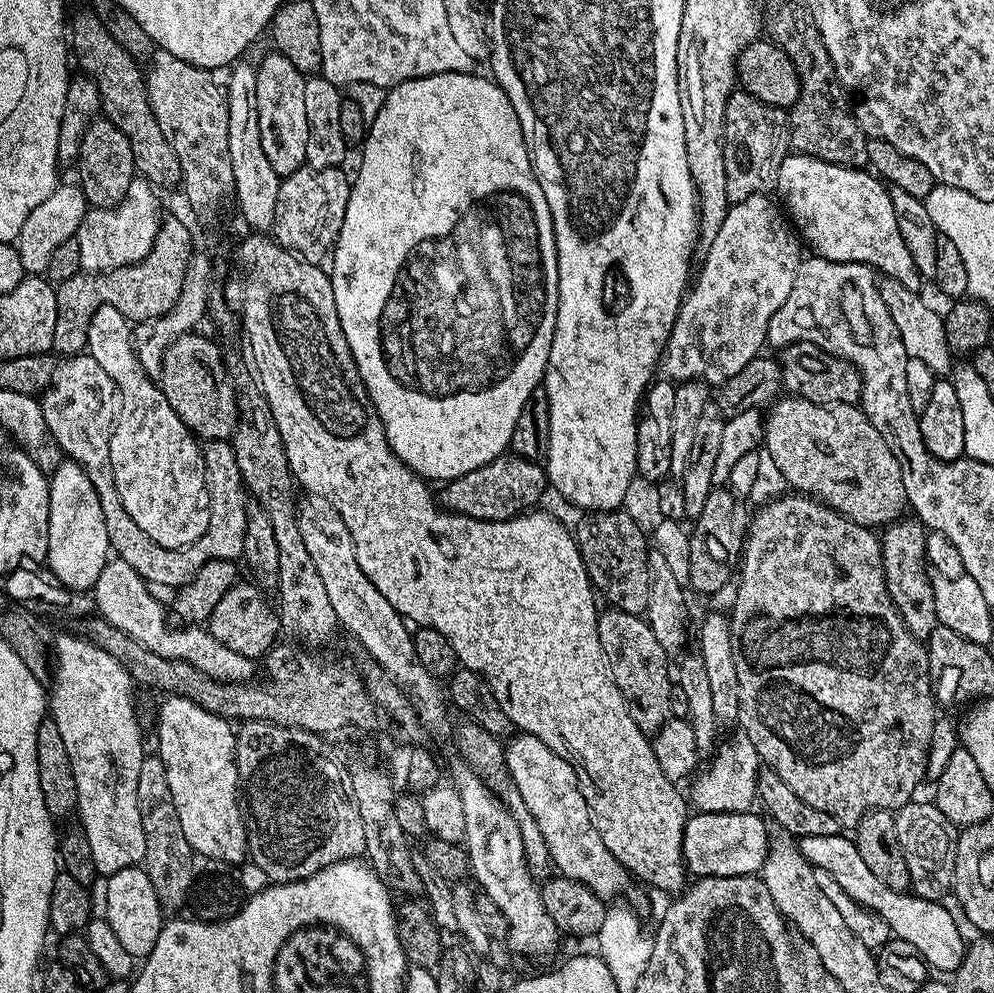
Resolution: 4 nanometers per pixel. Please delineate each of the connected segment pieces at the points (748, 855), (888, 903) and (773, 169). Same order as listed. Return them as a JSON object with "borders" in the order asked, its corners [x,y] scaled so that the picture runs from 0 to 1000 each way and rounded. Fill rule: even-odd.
{"borders":[[[[758,817],[705,818],[695,821],[688,831],[689,871],[699,883],[740,883],[764,879],[774,857],[775,838]]],[[[843,840],[843,841],[827,841],[826,843],[816,843],[809,842],[804,845],[803,851],[804,856],[808,860],[808,862],[816,869],[819,874],[829,875],[834,878],[835,881],[838,882],[838,886],[843,888],[847,896],[851,898],[851,900],[855,901],[855,903],[862,907],[862,909],[868,911],[868,913],[873,914],[883,921],[886,922],[887,925],[892,927],[892,932],[895,936],[899,937],[899,943],[902,947],[910,947],[911,949],[915,949],[915,953],[920,953],[920,957],[924,957],[924,961],[930,966],[930,970],[934,972],[935,976],[941,977],[942,975],[946,979],[954,979],[954,981],[961,981],[963,977],[966,976],[966,970],[970,968],[970,960],[972,958],[972,948],[970,943],[964,939],[964,932],[961,931],[961,924],[957,917],[950,915],[951,912],[949,909],[943,908],[941,906],[933,906],[930,903],[923,902],[919,900],[916,897],[901,897],[899,895],[895,895],[888,889],[888,887],[884,886],[881,883],[881,878],[879,876],[875,876],[874,873],[869,869],[869,865],[863,858],[863,854],[861,852],[860,847],[855,843],[855,845],[851,844],[852,841]]],[[[747,91],[737,92],[728,112],[728,166],[730,167],[730,195],[733,206],[746,204],[756,196],[776,194],[783,183],[783,171],[795,156],[795,117],[788,109],[780,109]]]]}

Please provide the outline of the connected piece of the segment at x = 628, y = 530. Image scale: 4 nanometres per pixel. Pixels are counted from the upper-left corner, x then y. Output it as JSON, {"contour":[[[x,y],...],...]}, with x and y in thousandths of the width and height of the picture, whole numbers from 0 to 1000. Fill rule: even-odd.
{"contour":[[[628,514],[596,518],[591,522],[584,533],[578,533],[577,539],[599,595],[612,596],[611,607],[626,616],[651,617],[656,580],[652,575],[654,550],[650,536]]]}

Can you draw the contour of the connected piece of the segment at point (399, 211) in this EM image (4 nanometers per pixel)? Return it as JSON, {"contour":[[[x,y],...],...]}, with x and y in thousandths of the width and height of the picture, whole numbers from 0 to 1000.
{"contour":[[[446,73],[436,77],[426,77],[420,81],[409,81],[399,85],[397,89],[389,94],[386,106],[378,113],[378,118],[373,118],[372,128],[368,140],[365,142],[366,158],[362,161],[362,170],[353,182],[354,194],[348,207],[348,220],[344,220],[344,232],[340,236],[338,245],[332,255],[334,270],[334,291],[336,292],[336,304],[340,308],[340,320],[344,332],[348,336],[348,344],[354,353],[354,360],[358,366],[358,371],[362,374],[364,385],[370,394],[370,400],[376,405],[376,409],[382,418],[382,424],[386,430],[386,436],[390,442],[390,448],[394,450],[403,465],[413,471],[421,479],[428,484],[443,483],[450,485],[459,483],[465,477],[473,477],[473,473],[481,473],[481,469],[489,469],[500,459],[504,458],[512,450],[514,438],[521,425],[521,419],[525,411],[533,401],[534,395],[538,390],[545,387],[547,377],[551,374],[551,358],[555,341],[559,335],[559,317],[561,316],[561,264],[559,263],[559,241],[557,240],[557,228],[555,227],[555,217],[553,207],[549,203],[549,195],[545,191],[542,179],[539,178],[539,170],[535,168],[535,158],[531,148],[531,142],[527,136],[527,128],[513,103],[513,99],[508,95],[507,90],[499,84],[498,80],[490,76],[479,77],[469,73]]]}

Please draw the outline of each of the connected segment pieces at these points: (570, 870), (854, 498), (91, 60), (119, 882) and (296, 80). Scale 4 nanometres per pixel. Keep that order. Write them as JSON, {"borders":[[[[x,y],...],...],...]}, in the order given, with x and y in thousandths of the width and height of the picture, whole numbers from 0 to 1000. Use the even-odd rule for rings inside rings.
{"borders":[[[[523,739],[520,742],[509,753],[512,777],[521,794],[523,808],[535,817],[544,840],[551,845],[562,877],[574,886],[586,888],[602,903],[622,901],[624,890],[634,886],[634,879],[606,848],[578,773],[539,741]]],[[[792,401],[777,415],[777,421],[771,425],[771,451],[777,458],[777,463],[781,466],[783,474],[789,478],[789,483],[794,487],[794,492],[800,493],[802,496],[808,497],[814,502],[820,502],[827,508],[832,508],[839,516],[845,517],[846,520],[852,520],[854,524],[860,528],[868,528],[870,530],[892,530],[900,528],[910,519],[911,513],[914,511],[912,495],[909,492],[909,474],[905,472],[905,466],[901,458],[895,453],[893,447],[885,447],[885,442],[889,439],[883,432],[876,427],[864,410],[861,409],[830,409],[828,407],[820,407],[814,403],[806,403],[804,401]]],[[[92,10],[78,13],[73,20],[71,17],[70,44],[74,49],[75,63],[77,60],[86,68],[84,72],[97,82],[104,116],[112,125],[119,127],[123,135],[127,135],[131,151],[137,160],[138,174],[161,189],[173,189],[176,185],[178,188],[185,180],[183,167],[149,102],[149,90],[143,68],[141,73],[142,65],[133,59],[127,49],[119,46],[115,38],[111,38],[111,30],[107,30],[107,26]]],[[[144,873],[124,874],[108,883],[105,894],[105,917],[103,922],[109,926],[116,944],[123,949],[123,954],[136,965],[148,965],[159,949],[159,941],[167,930],[166,919],[155,900],[155,888],[146,880]]],[[[273,54],[258,68],[258,94],[260,103],[260,131],[262,150],[272,162],[272,167],[285,179],[296,175],[308,165],[308,143],[310,142],[310,120],[308,119],[308,80],[292,62],[292,58]]]]}

